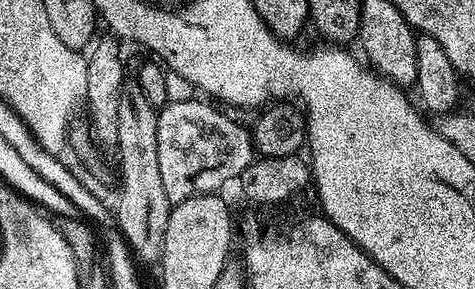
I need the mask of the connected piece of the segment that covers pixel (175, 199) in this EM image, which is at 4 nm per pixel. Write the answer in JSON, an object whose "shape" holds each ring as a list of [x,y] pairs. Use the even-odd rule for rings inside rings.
{"shape":[[[202,98],[172,101],[157,109],[156,151],[160,157],[160,178],[164,182],[164,194],[168,194],[171,205],[182,203],[193,196],[217,193],[229,180],[230,183],[237,181],[240,173],[256,158],[250,128],[225,116],[221,107],[199,99]]]}

